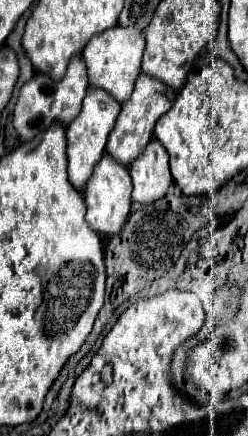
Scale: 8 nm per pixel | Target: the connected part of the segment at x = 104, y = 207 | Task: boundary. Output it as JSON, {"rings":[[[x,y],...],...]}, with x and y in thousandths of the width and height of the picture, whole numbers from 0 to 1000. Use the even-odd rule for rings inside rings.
{"rings":[[[423,351],[407,369],[383,378],[335,447],[351,466],[343,502],[359,521],[415,539],[472,539],[472,530],[488,530],[488,521],[504,516],[504,502],[520,498],[520,479],[528,479],[528,406],[512,383],[472,374],[472,365],[456,365],[440,351]]]}

